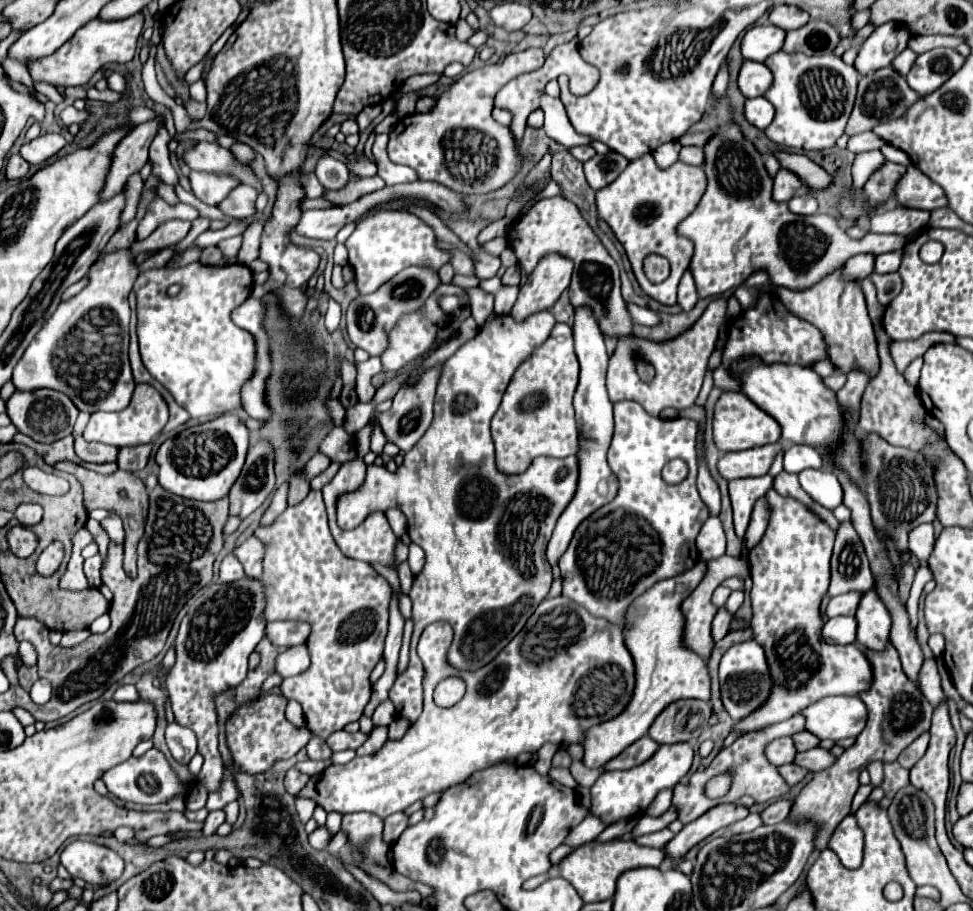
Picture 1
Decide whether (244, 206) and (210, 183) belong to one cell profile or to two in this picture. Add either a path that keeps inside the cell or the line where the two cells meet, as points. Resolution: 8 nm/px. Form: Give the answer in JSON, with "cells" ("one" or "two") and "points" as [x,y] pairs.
{"cells":"two","points":[[217,206],[218,204],[221,204],[228,197],[228,194],[235,187],[238,187],[241,183]]}

